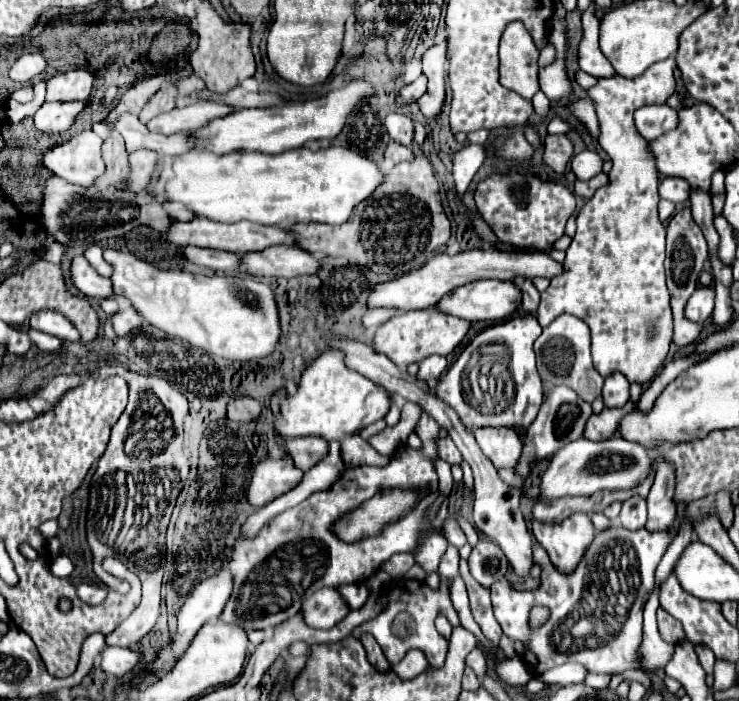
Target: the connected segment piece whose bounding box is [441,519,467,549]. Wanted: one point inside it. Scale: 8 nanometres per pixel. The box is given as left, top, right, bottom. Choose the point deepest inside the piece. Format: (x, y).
(451, 530)

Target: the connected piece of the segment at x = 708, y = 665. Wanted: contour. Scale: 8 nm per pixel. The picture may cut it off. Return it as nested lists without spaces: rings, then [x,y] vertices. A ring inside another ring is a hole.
[[[695,645],[695,653],[697,653],[703,669],[711,675],[713,673],[713,663],[715,663],[715,655],[711,653],[711,649],[707,649],[705,645]]]

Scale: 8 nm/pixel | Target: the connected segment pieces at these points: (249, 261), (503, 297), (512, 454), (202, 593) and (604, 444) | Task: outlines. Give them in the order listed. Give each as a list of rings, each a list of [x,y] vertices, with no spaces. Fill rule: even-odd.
[[[275,245],[243,255],[243,267],[259,277],[301,277],[317,273],[321,261],[317,255],[299,247]]]
[[[475,281],[443,297],[439,309],[467,321],[507,321],[519,301],[521,291],[513,281]]]
[[[475,429],[475,439],[495,469],[513,469],[519,463],[523,443],[513,429]]]
[[[221,569],[217,575],[213,575],[213,577],[205,579],[205,581],[201,581],[201,583],[197,585],[197,589],[187,597],[185,605],[183,605],[181,611],[179,611],[179,629],[177,629],[177,633],[173,635],[171,645],[167,645],[167,647],[163,647],[163,649],[159,651],[159,657],[157,657],[157,661],[151,665],[149,673],[159,673],[161,669],[169,667],[169,665],[173,663],[173,659],[181,657],[183,651],[189,647],[191,639],[195,637],[195,633],[203,627],[203,623],[209,621],[209,619],[217,619],[217,617],[223,613],[223,605],[227,603],[227,597],[231,597],[231,571],[229,571],[229,569]]]
[[[613,433],[607,441],[591,441],[581,437],[563,449],[559,449],[551,465],[541,475],[541,495],[543,499],[549,497],[565,497],[565,495],[591,495],[601,489],[609,491],[623,491],[633,489],[651,473],[653,459],[643,445],[635,445],[635,441],[623,439],[619,433]]]

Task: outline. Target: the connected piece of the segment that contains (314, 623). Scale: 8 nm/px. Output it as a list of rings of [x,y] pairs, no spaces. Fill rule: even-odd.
[[[319,589],[311,599],[303,603],[305,623],[315,629],[331,629],[339,621],[347,617],[351,609],[347,609],[347,601],[339,597],[339,589]]]

